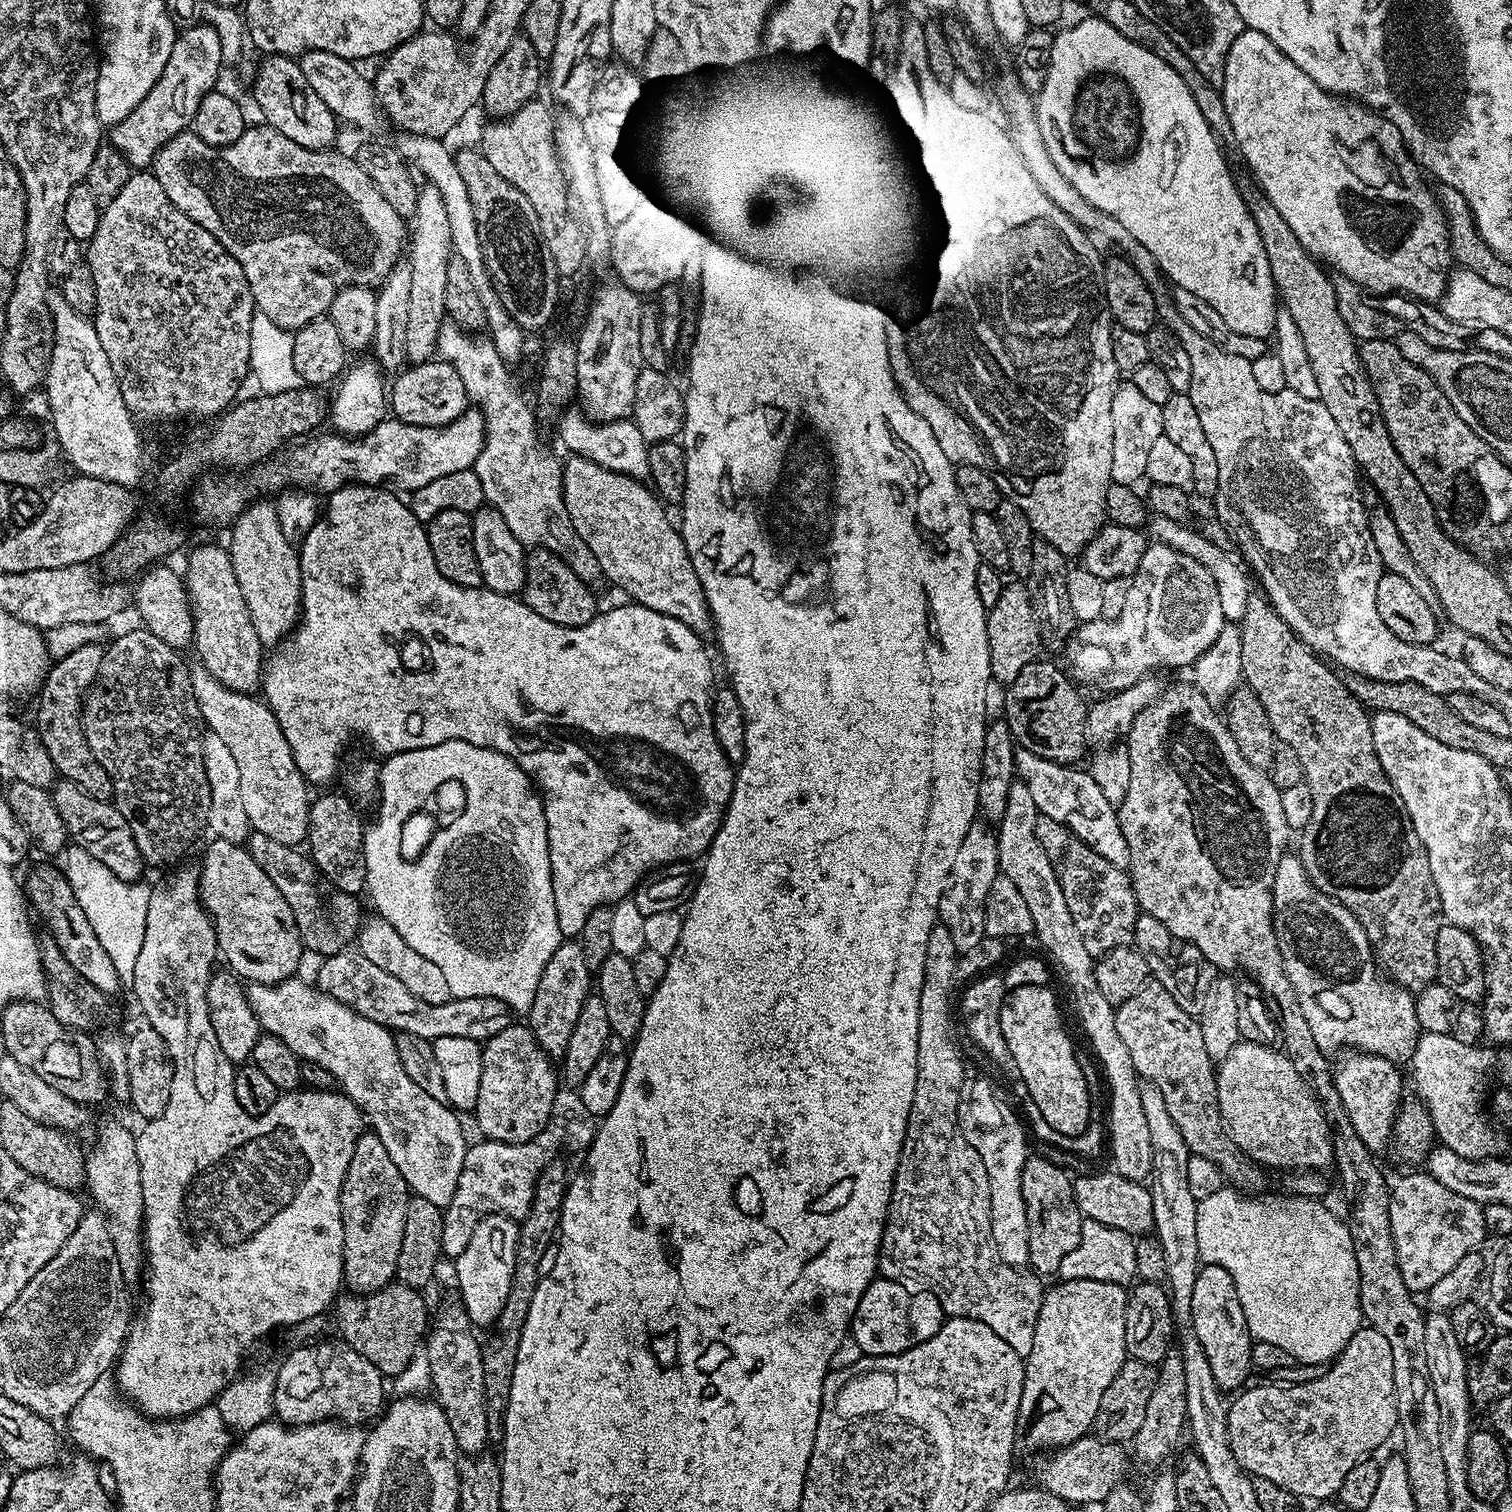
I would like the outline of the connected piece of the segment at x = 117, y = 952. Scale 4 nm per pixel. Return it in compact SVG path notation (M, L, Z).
M79 846L73 848L72 853L67 853L66 875L72 883L78 906L86 914L87 927L98 934L98 942L102 942L102 950L110 954L110 962L114 962L114 970L118 970L120 981L131 982L134 962L138 962L138 950L142 950L142 938L146 934L149 885L118 878L86 849Z

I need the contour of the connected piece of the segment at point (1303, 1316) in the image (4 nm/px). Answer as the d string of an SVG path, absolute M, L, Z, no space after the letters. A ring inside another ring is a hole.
M1223 1186L1216 1193L1197 1200L1197 1238L1198 1254L1204 1264L1221 1264L1234 1278L1234 1286L1238 1290L1238 1302L1242 1302L1242 1314L1246 1314L1246 1326L1253 1341L1271 1342L1290 1354L1293 1361L1304 1364L1327 1365L1335 1361L1343 1352L1350 1338L1362 1326L1362 1317L1359 1304L1359 1270L1355 1264L1355 1256L1352 1253L1351 1235L1348 1232L1347 1223L1336 1217L1326 1205L1320 1204L1316 1198L1284 1198L1281 1204L1263 1204L1260 1198L1249 1198L1241 1194L1231 1186Z

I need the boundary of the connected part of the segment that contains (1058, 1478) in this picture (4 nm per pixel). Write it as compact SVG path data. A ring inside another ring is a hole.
M1089 1434L1064 1448L1055 1449L1049 1455L1052 1457L1040 1468L1039 1487L1066 1500L1072 1506L1099 1505L1106 1494L1110 1494L1110 1490L1127 1477L1124 1475L1128 1472L1128 1460L1120 1448L1123 1447L1119 1443L1101 1442L1095 1435Z

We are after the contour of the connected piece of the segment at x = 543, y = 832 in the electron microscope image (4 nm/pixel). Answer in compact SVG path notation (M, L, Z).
M451 740L450 742L442 742L438 746L426 746L418 750L406 750L405 752L396 752L393 756L387 757L383 761L382 767L378 772L378 798L390 798L390 800L442 800L446 804L446 808L454 808L460 806L466 798L470 798L470 806L476 810L476 828L484 826L488 830L480 830L480 838L476 836L476 852L464 854L462 862L458 858L458 866L452 868L452 884L448 888L448 896L444 896L442 900L434 900L432 908L424 910L424 900L402 900L402 896L398 896L398 892L394 892L394 886L390 888L390 882L378 882L378 878L374 880L372 876L366 876L368 887L366 896L372 899L372 904L376 907L375 911L378 915L391 922L394 930L398 930L398 934L402 934L402 938L406 938L406 942L410 942L410 946L414 946L414 950L418 950L418 954L422 954L422 958L430 958L430 962L434 962L434 966L438 966L438 970L442 970L442 975L446 978L446 986L450 986L450 994L453 998L461 1000L462 998L494 998L501 1000L508 1005L513 1013L527 1014L532 1008L535 998L535 988L538 986L539 978L542 977L543 970L550 960L551 955L558 950L562 943L560 935L560 927L558 926L558 914L554 906L554 886L552 885L552 871L550 870L550 850L548 849L548 827L546 826L546 814L544 813L544 802L541 793L534 787L534 781L528 773L521 770L506 754L495 752L489 748L482 746L474 746L465 740Z

